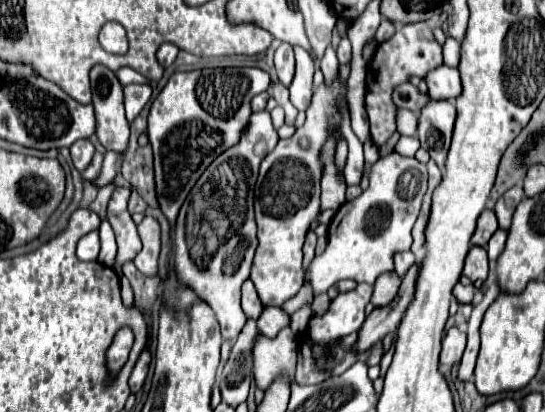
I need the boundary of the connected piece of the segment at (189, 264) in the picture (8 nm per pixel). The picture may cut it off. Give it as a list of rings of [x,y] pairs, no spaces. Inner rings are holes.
[[[268,110],[254,112],[248,126],[242,130],[238,144],[216,156],[214,162],[204,170],[182,204],[174,230],[174,264],[178,280],[188,284],[204,302],[212,306],[222,326],[222,338],[226,340],[234,340],[246,324],[246,314],[240,306],[240,286],[250,276],[250,266],[258,244],[252,192],[260,160],[264,154],[268,154],[268,150],[264,150],[264,142],[272,142],[272,146],[278,142],[278,134],[272,126]],[[226,260],[240,260],[234,272],[228,272]]]

